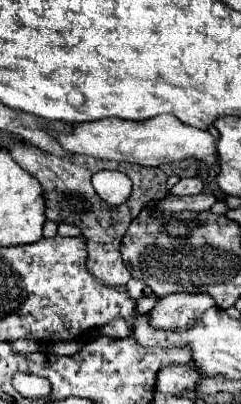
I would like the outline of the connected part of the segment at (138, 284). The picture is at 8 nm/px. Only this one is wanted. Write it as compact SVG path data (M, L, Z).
M135 278L129 280L127 292L129 292L129 298L133 298L133 300L139 300L139 298L143 298L143 296L155 296L155 294L145 286L144 282Z

